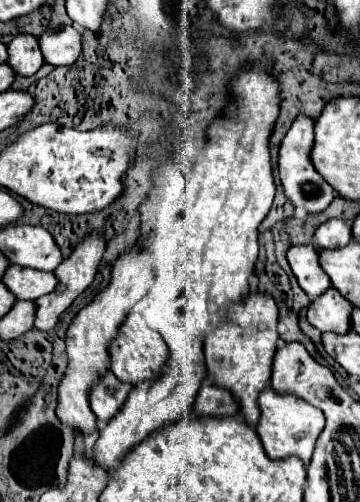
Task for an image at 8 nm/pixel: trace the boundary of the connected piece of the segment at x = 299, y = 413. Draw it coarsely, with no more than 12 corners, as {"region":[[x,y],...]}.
{"region":[[272,385],[256,431],[270,459],[308,463],[324,413]]}

